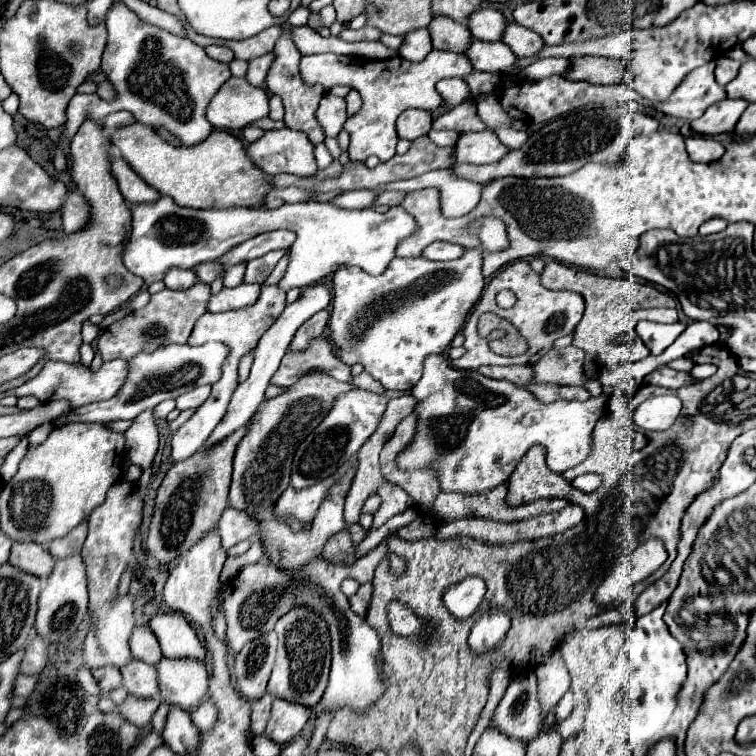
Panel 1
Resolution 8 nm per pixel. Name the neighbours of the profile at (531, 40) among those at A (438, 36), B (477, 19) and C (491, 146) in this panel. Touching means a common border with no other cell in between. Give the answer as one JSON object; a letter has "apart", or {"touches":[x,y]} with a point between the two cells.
{"A":"apart","B":{"touches":[504,31]},"C":"apart"}

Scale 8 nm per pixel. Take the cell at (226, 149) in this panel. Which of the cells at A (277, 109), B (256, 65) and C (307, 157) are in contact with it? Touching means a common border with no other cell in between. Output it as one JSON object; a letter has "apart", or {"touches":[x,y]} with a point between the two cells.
{"A":"apart","B":"apart","C":{"touches":[254,163]}}

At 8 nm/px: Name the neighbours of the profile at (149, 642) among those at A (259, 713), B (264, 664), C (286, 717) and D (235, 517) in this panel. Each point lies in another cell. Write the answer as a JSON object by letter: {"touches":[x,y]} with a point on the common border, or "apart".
{"A":"apart","B":"apart","C":"apart","D":"apart"}

